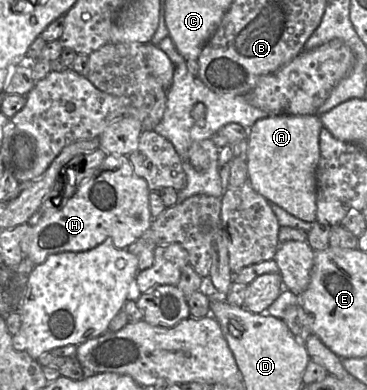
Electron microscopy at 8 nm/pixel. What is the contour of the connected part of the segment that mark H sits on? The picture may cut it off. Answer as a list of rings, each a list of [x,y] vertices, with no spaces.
[[[107,155],[101,166],[81,183],[63,207],[46,209],[38,213],[31,223],[32,228],[21,242],[24,258],[30,259],[35,265],[40,265],[52,254],[88,251],[108,237],[112,238],[116,248],[126,249],[151,227],[153,217],[150,212],[149,194],[150,189],[146,180],[135,174],[126,155]]]

